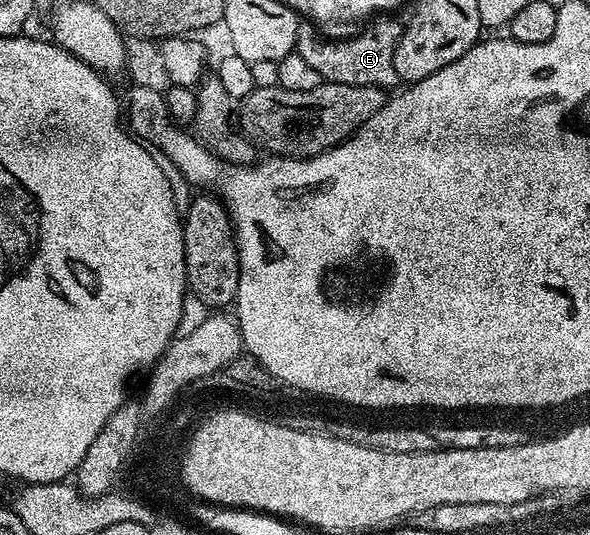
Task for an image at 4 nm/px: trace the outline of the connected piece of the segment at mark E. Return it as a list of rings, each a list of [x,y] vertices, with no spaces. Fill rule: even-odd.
[[[299,20],[294,48],[313,69],[320,71],[323,81],[348,83],[356,87],[374,85],[387,91],[393,90],[399,84],[396,75],[396,47],[400,43],[404,28],[401,20],[374,21],[363,33],[346,37],[343,41],[333,41],[332,38],[318,33],[317,28],[319,26],[313,20]]]

